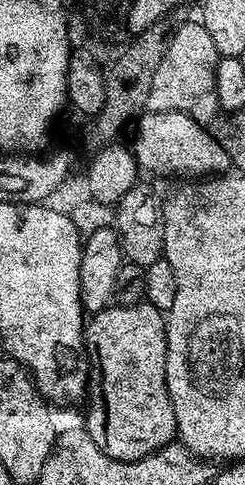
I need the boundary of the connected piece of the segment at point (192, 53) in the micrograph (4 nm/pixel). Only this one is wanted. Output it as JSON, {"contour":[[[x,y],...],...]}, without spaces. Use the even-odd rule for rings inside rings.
{"contour":[[[199,20],[181,21],[174,32],[174,40],[170,40],[170,48],[166,48],[166,56],[162,56],[162,64],[158,64],[158,72],[154,72],[154,84],[150,84],[148,110],[153,114],[173,110],[189,114],[191,118],[202,123],[211,123],[211,118],[221,113],[216,83],[216,66],[220,59],[210,32],[206,32]]]}

